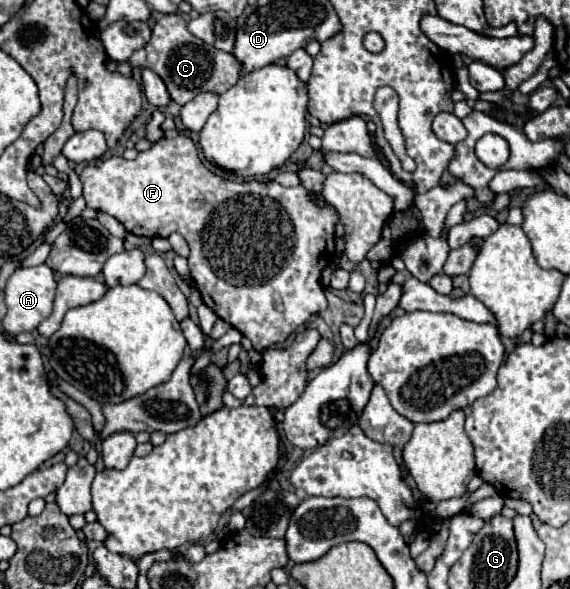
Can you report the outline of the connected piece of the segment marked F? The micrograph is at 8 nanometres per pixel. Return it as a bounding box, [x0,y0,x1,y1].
[80,134,340,352]

